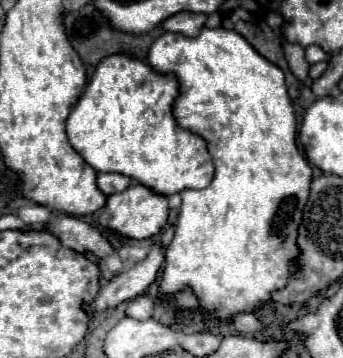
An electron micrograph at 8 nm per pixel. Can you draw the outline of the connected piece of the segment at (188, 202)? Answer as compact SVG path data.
M203 27L199 37L189 39L183 37L179 33L163 33L161 37L157 37L153 41L153 45L149 47L149 53L145 57L147 65L151 69L155 69L157 73L163 75L175 75L177 83L179 83L179 95L173 103L173 117L177 121L179 127L203 137L207 141L207 149L213 157L215 163L215 177L211 181L209 187L205 189L187 189L181 193L183 203L179 209L179 219L177 219L177 227L175 227L175 237L167 247L165 253L165 271L163 271L163 281L161 281L161 295L179 295L183 285L189 285L197 297L197 317L211 313L215 317L219 317L221 321L231 321L235 315L239 313L249 313L253 309L259 309L263 303L267 303L271 299L271 293L277 289L283 289L283 285L287 285L289 273L293 273L291 261L299 255L299 249L295 245L295 237L297 237L297 227L303 215L303 205L307 203L307 193L309 193L309 185L311 185L311 167L307 163L307 159L299 153L295 137L297 137L297 121L295 121L295 113L293 113L293 105L291 99L287 95L287 87L285 87L285 77L283 71L277 65L271 65L271 61L267 61L265 57L261 57L259 53L255 53L255 49L251 49L251 45L235 31L227 31L227 29L207 29Z

